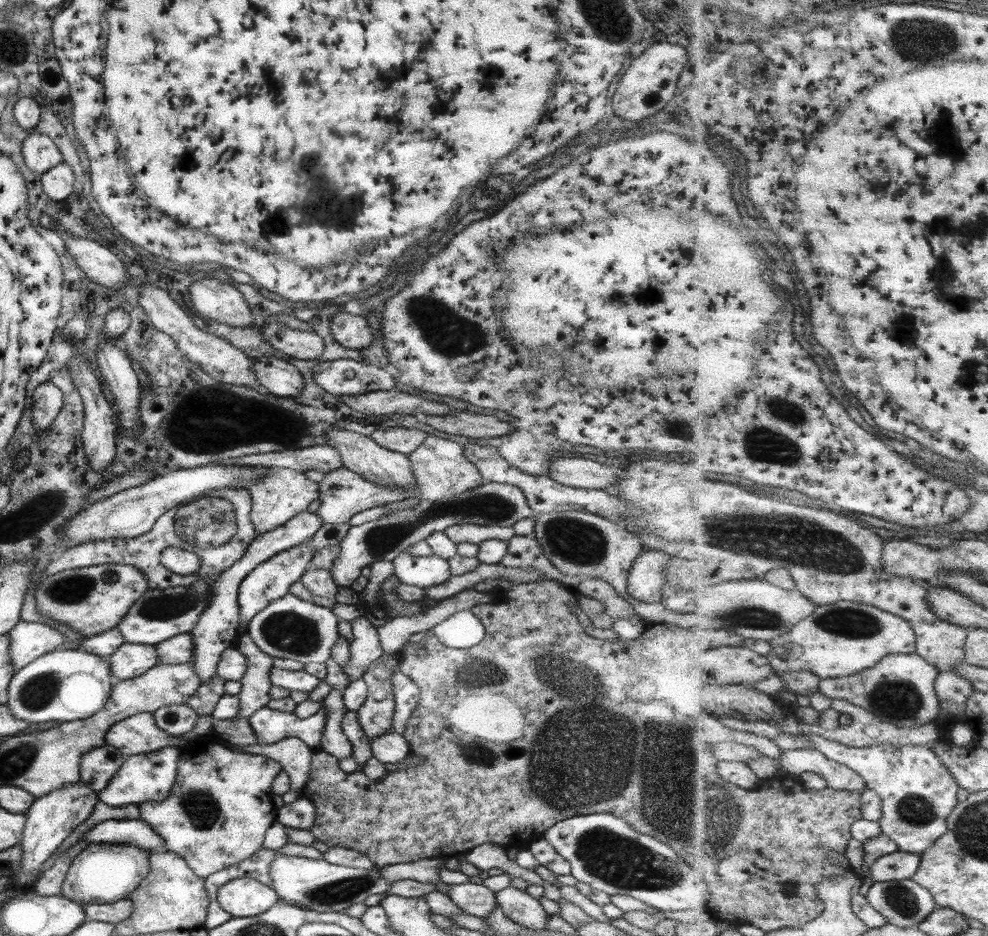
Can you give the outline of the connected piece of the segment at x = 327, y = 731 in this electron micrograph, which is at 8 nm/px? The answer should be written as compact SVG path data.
M331 689L325 697L325 701L328 703L328 706L326 707L326 721L320 738L320 745L317 748L317 750L331 754L338 762L341 761L341 759L345 759L345 757L352 752L352 748L349 745L347 737L342 733L341 728L341 720L343 720L343 715L346 711L343 706L341 695L342 692Z

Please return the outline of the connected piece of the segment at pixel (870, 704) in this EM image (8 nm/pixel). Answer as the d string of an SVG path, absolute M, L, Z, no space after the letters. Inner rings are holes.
M916 652L887 655L873 668L837 678L820 678L819 692L832 700L848 700L869 712L874 712L883 722L899 727L909 727L934 722L942 706L936 691L940 671L931 661Z

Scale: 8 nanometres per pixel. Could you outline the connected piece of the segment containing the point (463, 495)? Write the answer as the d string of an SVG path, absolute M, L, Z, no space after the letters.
M484 482L477 488L442 498L437 502L420 499L415 506L406 510L394 510L377 520L350 526L345 536L339 541L340 550L328 571L336 586L348 588L360 575L361 568L370 567L378 561L388 564L408 546L424 540L432 532L444 531L448 526L465 524L465 522L481 526L496 524L510 527L514 522L528 516L533 516L533 512L527 506L524 494L510 484Z

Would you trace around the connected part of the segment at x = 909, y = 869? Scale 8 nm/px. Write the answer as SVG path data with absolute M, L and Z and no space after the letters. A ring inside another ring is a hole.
M897 851L886 854L870 866L870 875L874 882L886 880L912 879L918 872L922 854Z

